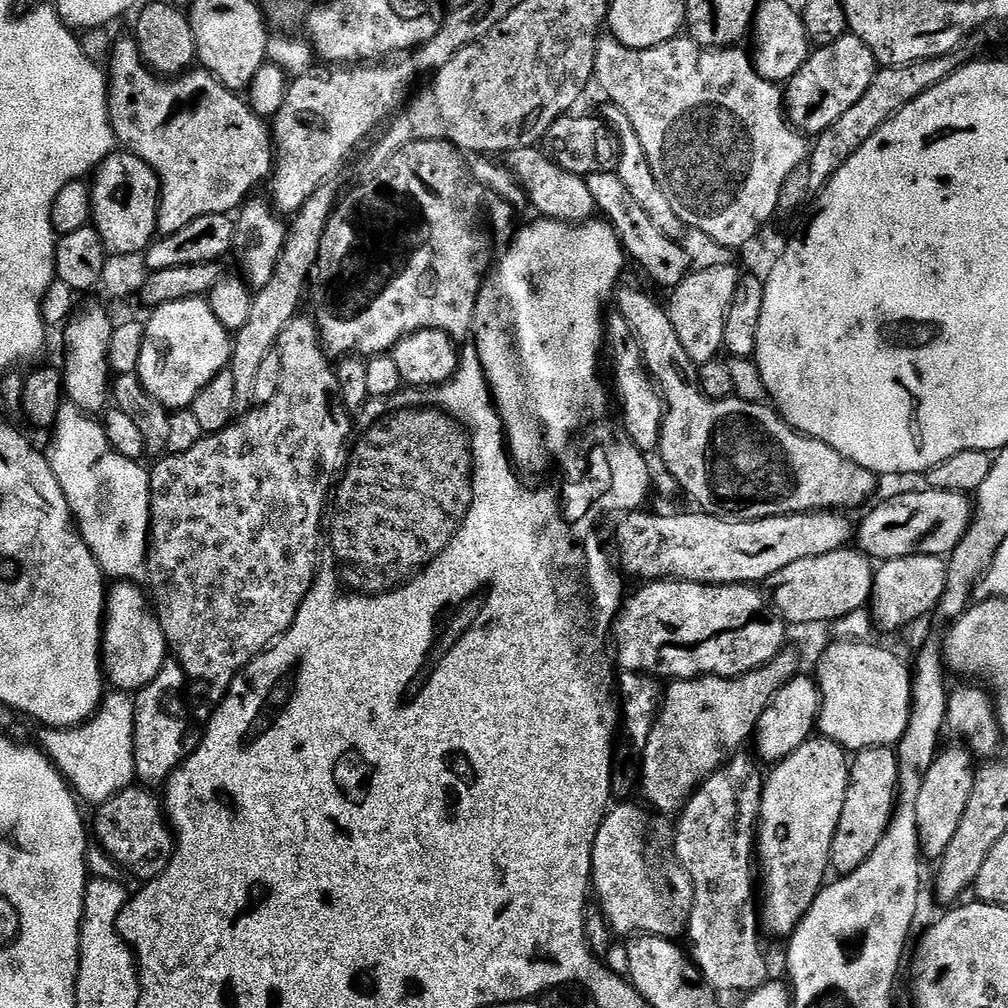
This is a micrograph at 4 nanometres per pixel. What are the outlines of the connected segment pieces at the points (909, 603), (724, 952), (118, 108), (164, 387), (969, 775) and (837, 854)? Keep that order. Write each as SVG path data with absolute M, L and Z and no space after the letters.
M907 556L883 561L876 569L876 585L872 587L870 615L877 625L896 632L924 615L935 613L946 590L948 565L942 556Z
M737 754L722 765L717 772L710 774L696 788L696 793L684 803L684 807L680 809L676 820L676 853L674 859L689 876L692 877L692 913L688 919L686 929L687 951L690 953L690 959L699 972L704 976L704 980L717 993L723 992L740 992L739 994L747 994L762 985L769 983L768 976L768 956L764 953L764 944L760 941L762 937L762 925L760 922L760 914L757 908L758 904L758 868L754 863L754 853L756 851L756 822L760 819L760 799L764 790L765 773L760 773L761 765L758 763L757 757L744 756L745 754Z
M128 35L122 37L121 40L117 39L113 43L112 54L106 61L106 75L108 77L108 113L110 114L112 129L116 135L117 145L123 151L133 152L135 156L142 158L142 162L149 164L156 171L156 177L160 179L160 209L158 210L156 231L161 237L178 234L178 230L182 230L182 226L190 226L190 222L194 222L194 218L202 218L206 214L222 214L223 216L227 216L235 213L255 193L252 191L263 180L265 183L271 177L274 167L274 141L270 131L269 121L265 117L259 116L249 106L247 99L243 95L230 91L212 73L203 70L189 70L171 78L158 76L144 63L135 39L131 35Z
M197 298L170 302L161 308L151 309L144 326L144 341L142 342L142 358L138 375L142 386L161 406L169 410L191 409L194 398L211 382L218 373L229 367L232 359L233 337L224 329L222 322L214 318L214 310L210 310L207 299Z
M956 743L949 748L948 745L941 747L934 758L934 766L926 770L926 778L922 778L922 791L918 793L920 851L932 862L939 861L953 841L954 833L966 814L966 802L970 802L970 794L976 785L977 769L972 768L973 753L963 743Z
M867 748L855 753L850 764L850 786L846 790L846 806L838 818L838 830L832 843L831 867L840 876L850 874L874 854L874 846L888 829L892 810L896 807L896 787L900 781L900 762L895 751L887 748Z

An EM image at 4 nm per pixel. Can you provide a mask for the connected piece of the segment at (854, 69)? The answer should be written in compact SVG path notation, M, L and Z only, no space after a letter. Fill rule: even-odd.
M849 34L838 38L838 42L830 42L830 46L816 48L802 70L798 70L786 84L786 115L793 128L805 134L819 134L834 126L834 122L838 122L838 118L866 94L877 71L875 54L857 36Z

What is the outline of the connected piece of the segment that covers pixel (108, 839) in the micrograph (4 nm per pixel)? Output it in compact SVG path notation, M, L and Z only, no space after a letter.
M144 786L123 788L114 798L95 809L96 821L90 828L99 851L104 852L117 866L124 868L140 882L153 880L163 872L174 851L174 833L166 819L162 800L155 791Z

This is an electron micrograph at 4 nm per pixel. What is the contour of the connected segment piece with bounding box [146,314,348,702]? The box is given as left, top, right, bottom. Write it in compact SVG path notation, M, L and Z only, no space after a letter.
M298 314L288 323L286 330L282 330L274 350L280 356L280 381L278 394L274 394L271 402L253 407L251 411L241 415L220 432L205 435L190 450L173 452L160 458L165 460L158 461L154 466L151 465L148 478L148 485L152 491L150 498L152 522L148 529L146 565L146 581L148 580L146 588L150 593L150 603L162 626L168 651L174 657L175 663L182 666L184 675L189 681L197 680L198 683L205 684L209 694L214 698L213 701L216 702L223 700L224 693L232 685L234 677L254 657L259 656L264 649L271 648L284 635L284 631L294 622L306 594L312 589L318 571L316 551L319 548L321 551L322 548L322 525L326 520L326 501L346 460L346 448L344 452L344 443L348 440L348 424L344 421L346 409L341 403L336 369L320 343L320 332L316 329L313 317L308 314Z

